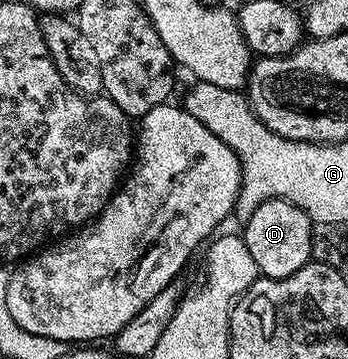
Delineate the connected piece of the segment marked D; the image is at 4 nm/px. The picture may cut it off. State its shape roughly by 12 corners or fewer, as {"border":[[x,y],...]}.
{"border":[[265,199],[243,238],[264,278],[312,260],[314,220],[288,199]]}

